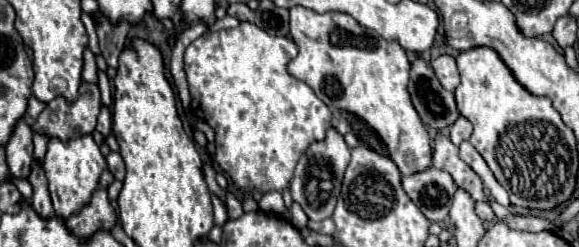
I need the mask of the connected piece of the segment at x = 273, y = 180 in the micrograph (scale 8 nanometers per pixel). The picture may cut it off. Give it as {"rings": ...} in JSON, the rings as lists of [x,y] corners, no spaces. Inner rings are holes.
{"rings":[[[240,23],[238,27],[234,29],[222,29],[222,31],[212,31],[212,33],[204,33],[202,37],[198,37],[196,41],[192,41],[186,51],[184,51],[184,71],[186,71],[186,77],[188,77],[188,85],[190,85],[190,97],[192,97],[192,113],[198,117],[198,119],[204,119],[216,133],[216,153],[214,153],[214,159],[216,163],[226,171],[226,175],[234,181],[234,185],[244,191],[244,193],[252,193],[254,189],[258,193],[270,193],[270,191],[278,191],[282,193],[284,189],[288,189],[288,183],[294,175],[294,167],[300,159],[300,155],[310,147],[310,143],[314,141],[324,141],[326,137],[326,131],[328,127],[332,125],[332,113],[330,109],[316,97],[316,93],[300,79],[292,77],[288,71],[286,71],[286,65],[290,59],[294,59],[298,53],[296,45],[292,43],[292,39],[288,37],[274,37],[274,35],[268,35],[266,31],[262,31],[260,27],[252,25],[252,23]]]}

